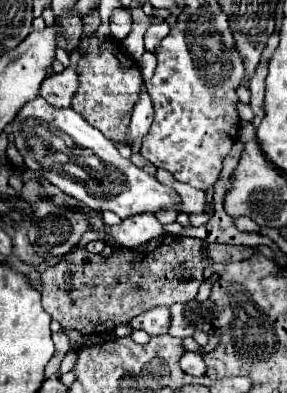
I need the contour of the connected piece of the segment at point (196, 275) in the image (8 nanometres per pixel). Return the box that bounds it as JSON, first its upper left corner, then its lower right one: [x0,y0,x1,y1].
[40,238,254,334]

